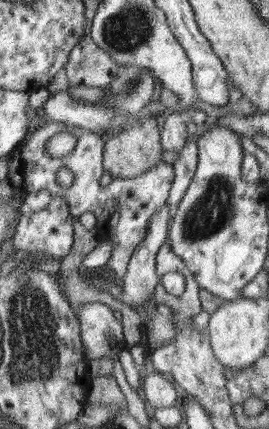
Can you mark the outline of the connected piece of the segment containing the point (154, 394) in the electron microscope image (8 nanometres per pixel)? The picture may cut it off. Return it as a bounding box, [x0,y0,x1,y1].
[140,373,181,411]

